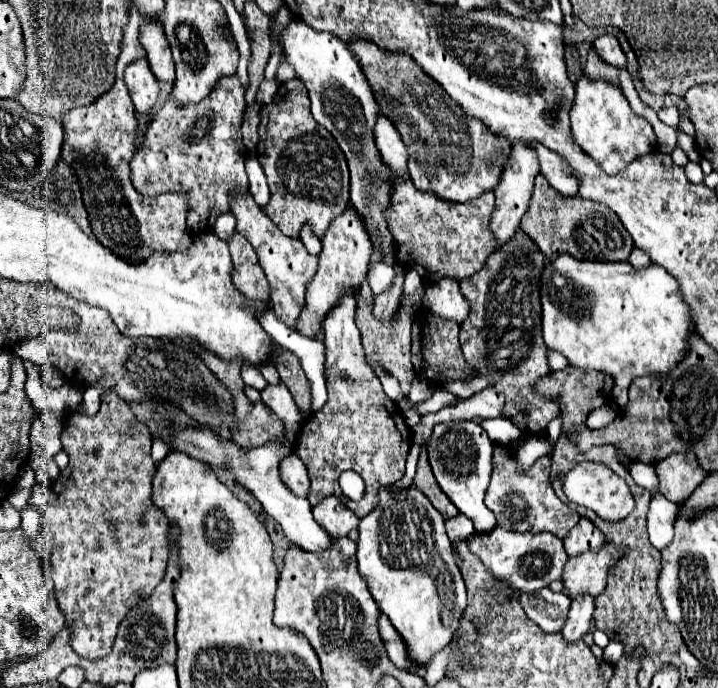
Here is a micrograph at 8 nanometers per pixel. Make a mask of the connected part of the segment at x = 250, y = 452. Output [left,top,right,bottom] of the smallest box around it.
[158,427,334,551]

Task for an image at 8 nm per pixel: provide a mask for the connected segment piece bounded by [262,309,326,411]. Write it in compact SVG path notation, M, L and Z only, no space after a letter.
M266 311L262 315L262 327L266 333L284 349L292 351L312 383L312 411L318 411L326 403L326 377L324 377L324 363L326 363L326 345L318 337L306 337L298 331L286 327L274 311Z

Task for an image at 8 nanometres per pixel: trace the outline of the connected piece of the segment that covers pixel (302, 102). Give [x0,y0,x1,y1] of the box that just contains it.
[256,81,350,239]

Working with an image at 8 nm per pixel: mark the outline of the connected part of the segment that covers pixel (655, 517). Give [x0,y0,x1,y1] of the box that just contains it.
[648,493,678,549]

